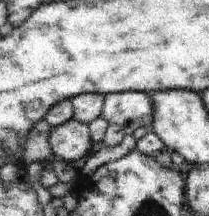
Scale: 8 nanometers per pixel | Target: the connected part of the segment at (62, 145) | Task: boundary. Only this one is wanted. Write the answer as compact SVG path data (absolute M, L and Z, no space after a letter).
M73 118L55 128L49 128L47 144L53 154L63 160L77 160L92 152L92 140L87 126Z

